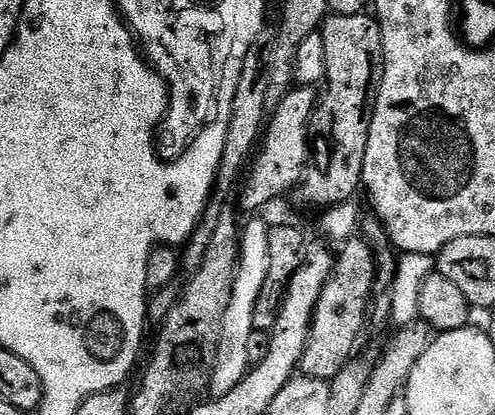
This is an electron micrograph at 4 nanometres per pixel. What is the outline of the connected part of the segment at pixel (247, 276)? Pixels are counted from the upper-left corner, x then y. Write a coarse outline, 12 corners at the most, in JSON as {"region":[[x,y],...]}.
{"region":[[242,228],[242,253],[224,310],[211,397],[236,390],[252,365],[253,312],[269,278],[270,228]]}

